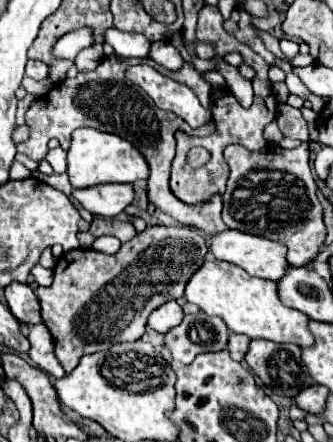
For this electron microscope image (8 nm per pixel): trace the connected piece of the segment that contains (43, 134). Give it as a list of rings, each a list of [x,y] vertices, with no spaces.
[[[110,55],[104,57],[102,63],[88,73],[78,73],[76,79],[64,79],[48,91],[48,97],[40,97],[30,105],[30,111],[26,113],[26,125],[30,127],[28,141],[18,145],[18,151],[28,155],[34,161],[40,161],[48,153],[48,139],[56,137],[60,141],[60,147],[68,149],[72,131],[78,127],[94,127],[106,133],[120,135],[122,139],[130,141],[148,161],[150,177],[148,177],[148,201],[156,205],[158,209],[166,211],[172,219],[176,219],[182,225],[196,227],[204,231],[206,235],[226,229],[220,211],[222,211],[222,195],[212,195],[212,201],[198,203],[198,207],[190,207],[188,203],[182,203],[180,199],[174,199],[174,193],[170,191],[170,163],[176,149],[174,133],[176,129],[184,129],[182,119],[172,117],[174,113],[166,113],[156,107],[142,107],[142,93],[136,85],[130,85],[130,81],[124,77],[124,71],[130,67],[132,59]]]

